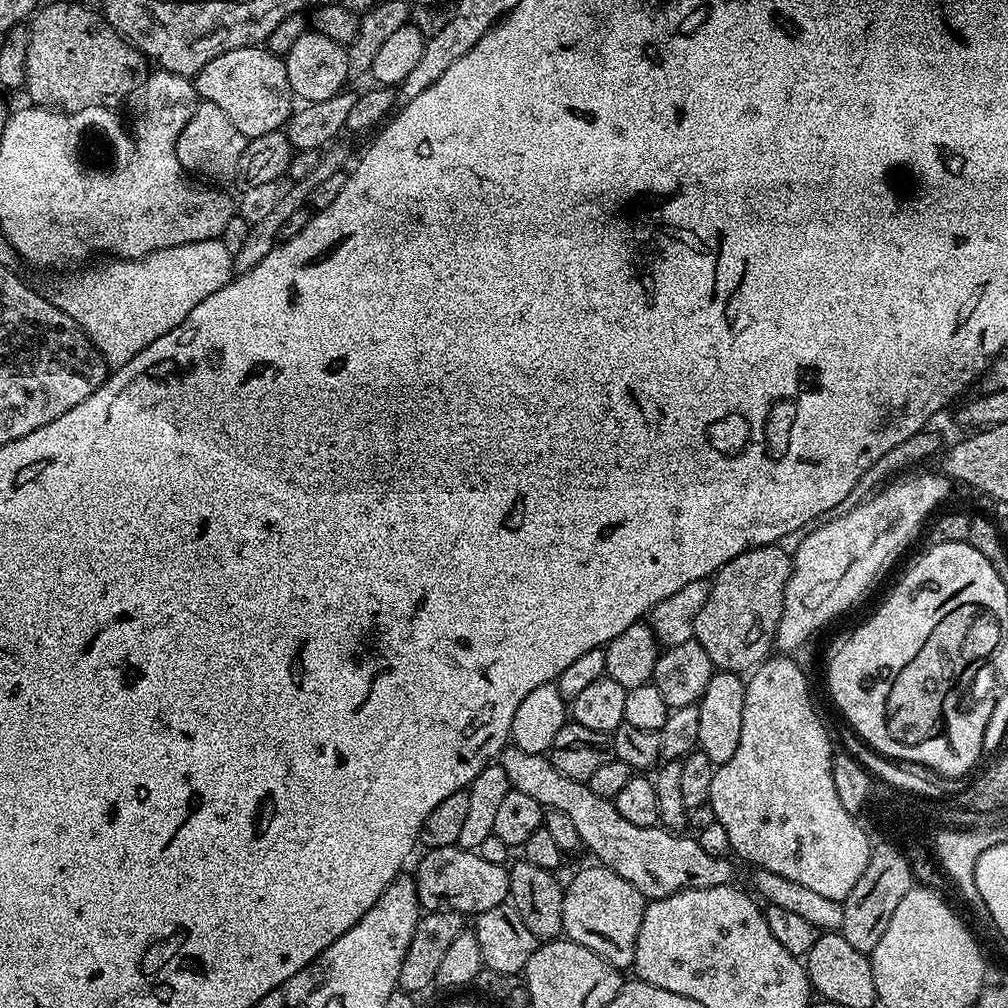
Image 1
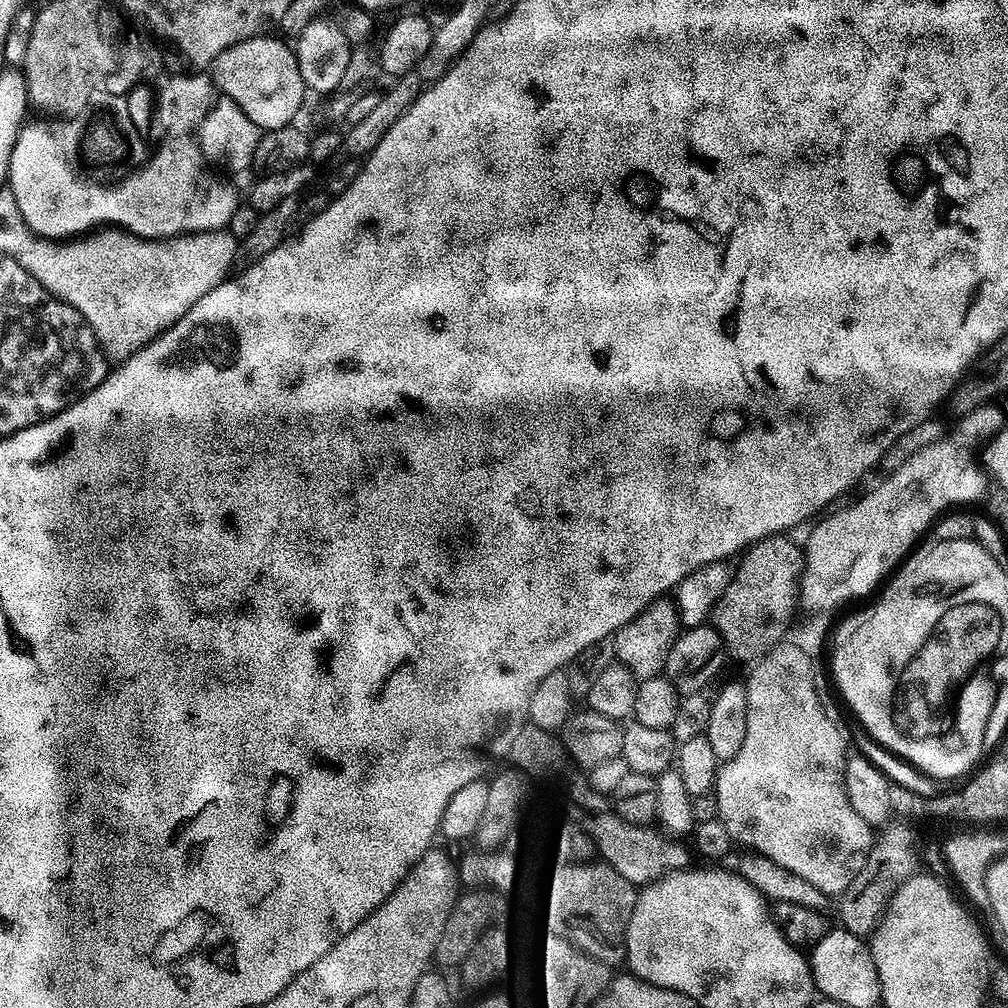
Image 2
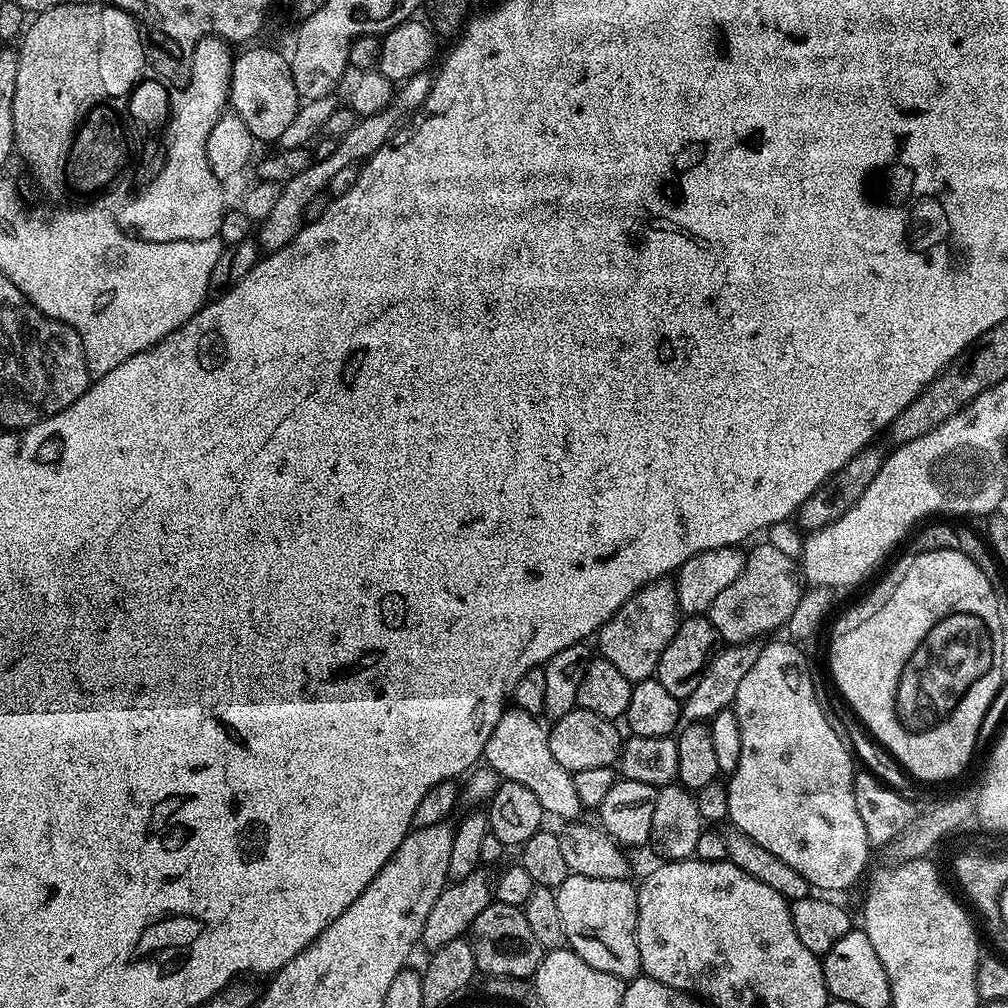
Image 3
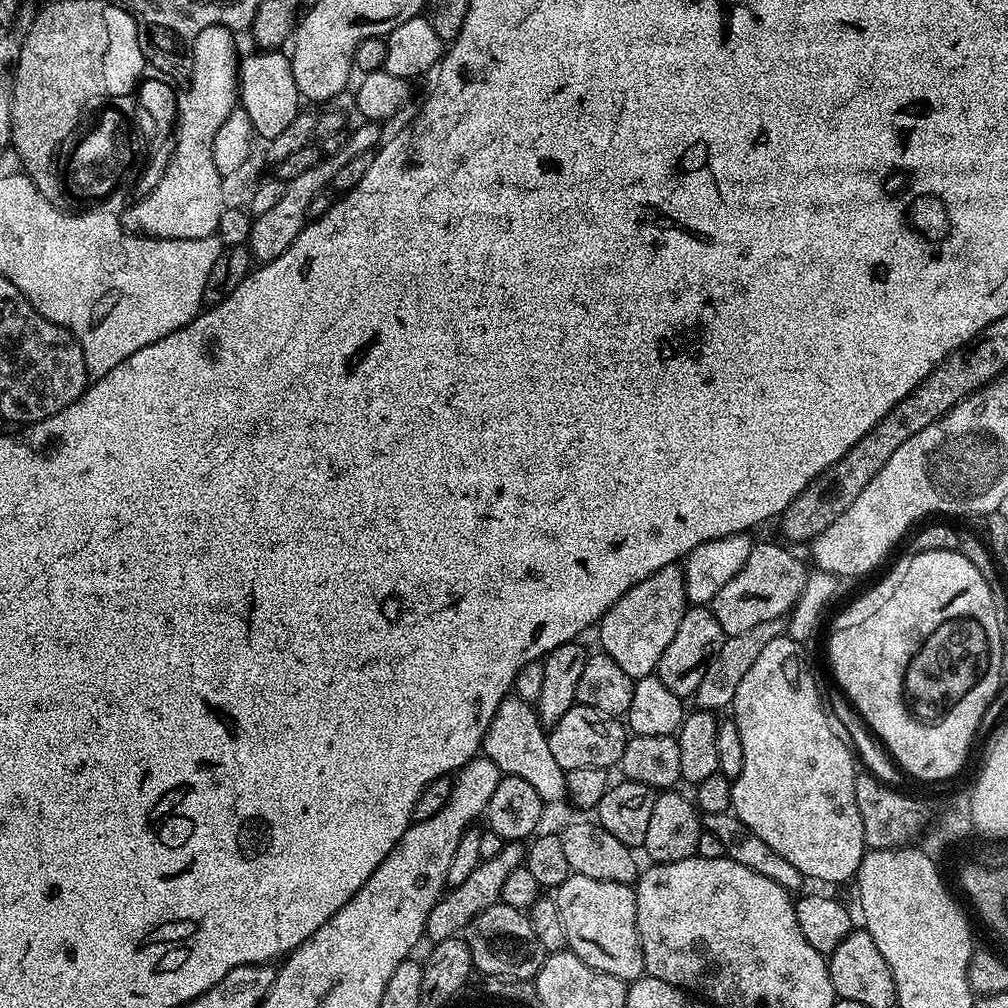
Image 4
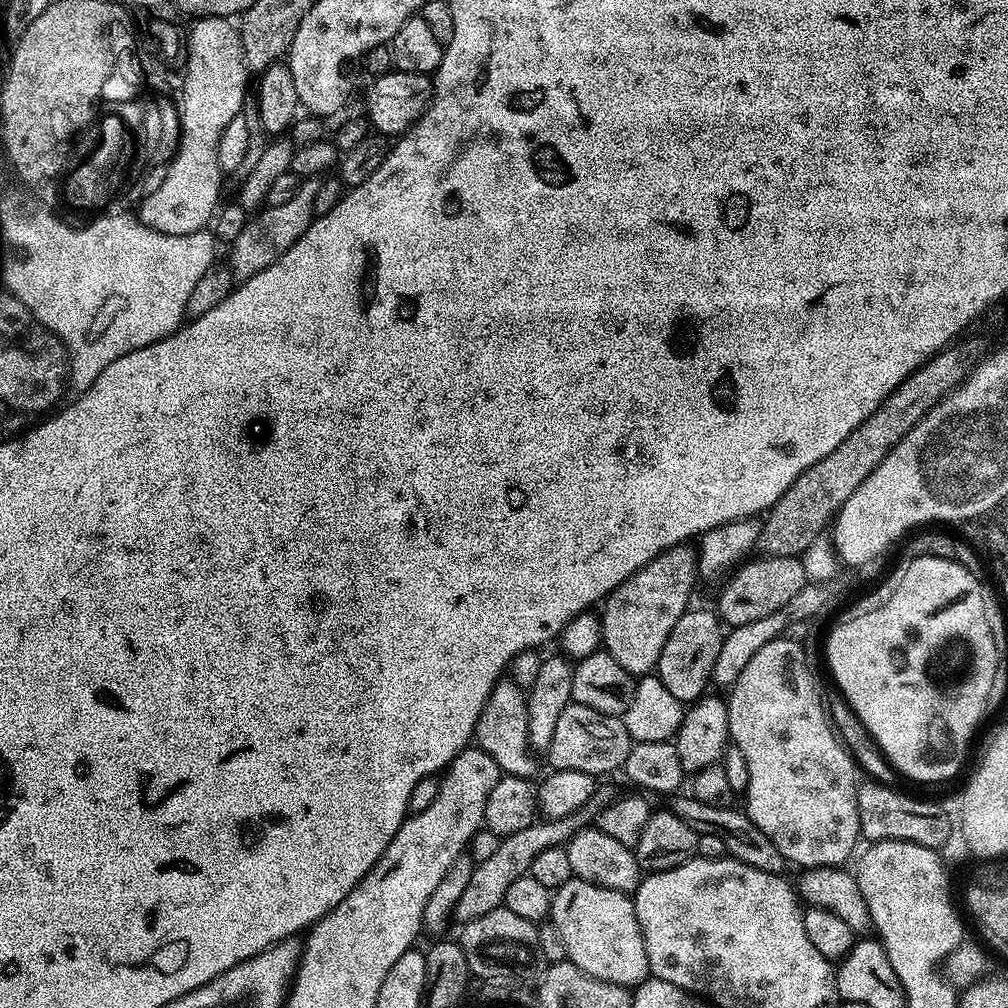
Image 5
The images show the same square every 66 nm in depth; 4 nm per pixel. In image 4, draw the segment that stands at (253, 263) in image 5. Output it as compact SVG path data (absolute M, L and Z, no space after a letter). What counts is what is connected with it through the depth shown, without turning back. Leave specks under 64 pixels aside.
M360 122L353 132L351 129L347 133L347 140L337 153L324 156L314 166L310 166L310 170L298 174L298 178L285 183L282 202L277 202L272 209L266 210L266 214L255 217L252 221L252 229L246 247L253 261L273 260L291 246L296 235L304 229L305 224L309 223L307 210L314 196L325 191L331 185L334 174L338 174L338 170L342 170L342 166L346 166L346 162L359 156L369 155L381 143L380 128L381 125L376 122Z

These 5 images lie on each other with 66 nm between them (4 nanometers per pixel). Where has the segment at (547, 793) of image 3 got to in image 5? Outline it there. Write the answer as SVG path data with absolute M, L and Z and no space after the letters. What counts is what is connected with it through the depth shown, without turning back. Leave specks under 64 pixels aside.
M502 678L494 686L486 706L476 723L475 747L494 758L505 775L533 779L536 772L534 749L528 737L528 697L525 689L519 688L509 678Z

